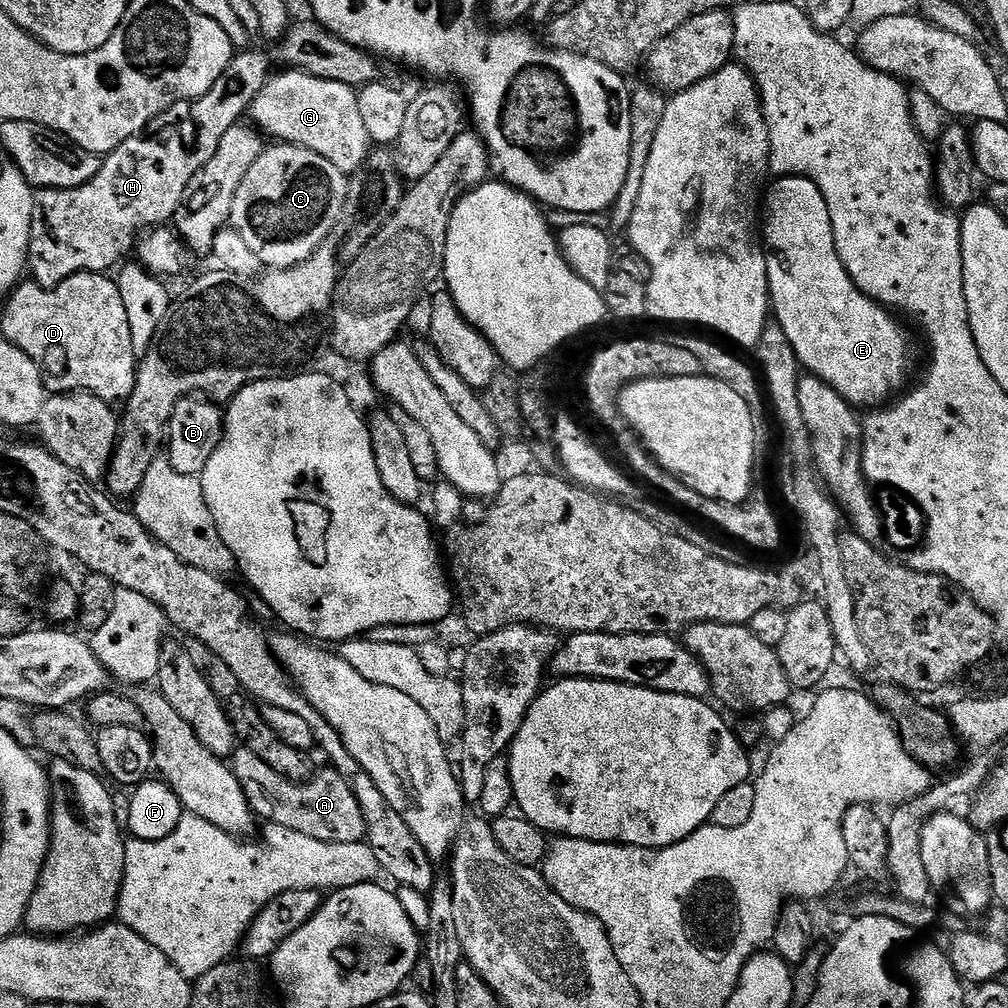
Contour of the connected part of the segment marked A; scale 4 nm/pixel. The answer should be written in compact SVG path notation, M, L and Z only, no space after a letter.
M240 746L230 757L232 773L238 778L248 799L248 806L257 817L268 824L286 826L286 830L298 830L306 838L318 838L318 842L331 844L359 844L365 839L366 825L362 806L354 794L352 784L331 766L324 766L303 782L297 782L278 774L249 748Z

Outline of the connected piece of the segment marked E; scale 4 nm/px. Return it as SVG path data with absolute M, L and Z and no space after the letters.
M781 175L773 182L772 193L769 196L767 193L763 201L762 216L762 243L768 258L770 312L775 323L786 330L786 338L790 338L790 346L794 346L801 369L822 378L822 382L830 385L853 406L880 406L895 397L905 387L904 379L908 376L908 332L889 309L858 290L846 266L842 266L838 246L834 246L830 206L826 206L822 190L818 190L818 186L805 176Z

